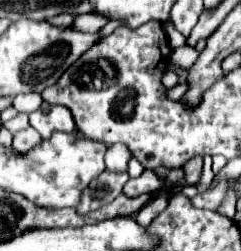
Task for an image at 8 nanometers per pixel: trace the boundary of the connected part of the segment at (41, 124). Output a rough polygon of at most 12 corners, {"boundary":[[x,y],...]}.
{"boundary":[[45,102],[29,114],[29,124],[51,138],[53,132],[75,132],[65,106]]}

